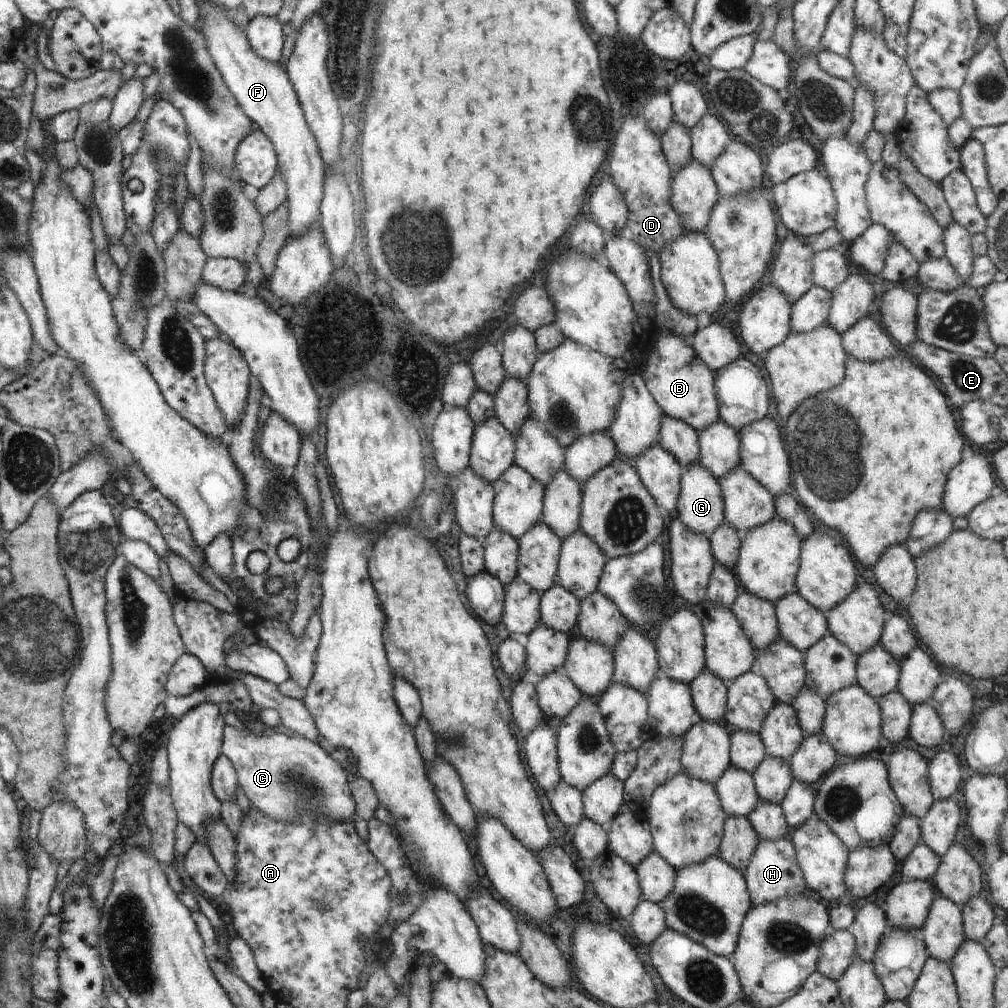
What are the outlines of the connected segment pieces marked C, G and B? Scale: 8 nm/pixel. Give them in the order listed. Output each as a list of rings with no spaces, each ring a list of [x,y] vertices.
[[[224,725],[220,754],[225,755],[231,763],[236,772],[236,781],[243,789],[247,800],[259,812],[270,816],[273,820],[293,820],[299,815],[307,813],[339,822],[354,819],[354,800],[348,787],[350,769],[331,759],[313,741],[299,736],[289,738],[274,732],[256,737],[249,732],[240,733],[233,726]]]
[[[698,462],[688,465],[680,474],[674,514],[686,529],[705,536],[724,519],[718,482]]]
[[[659,330],[652,331],[656,340],[650,340],[644,349],[647,360],[640,377],[662,414],[685,423],[695,432],[719,421],[713,373],[696,358],[685,337],[682,339],[671,333],[663,335]]]

